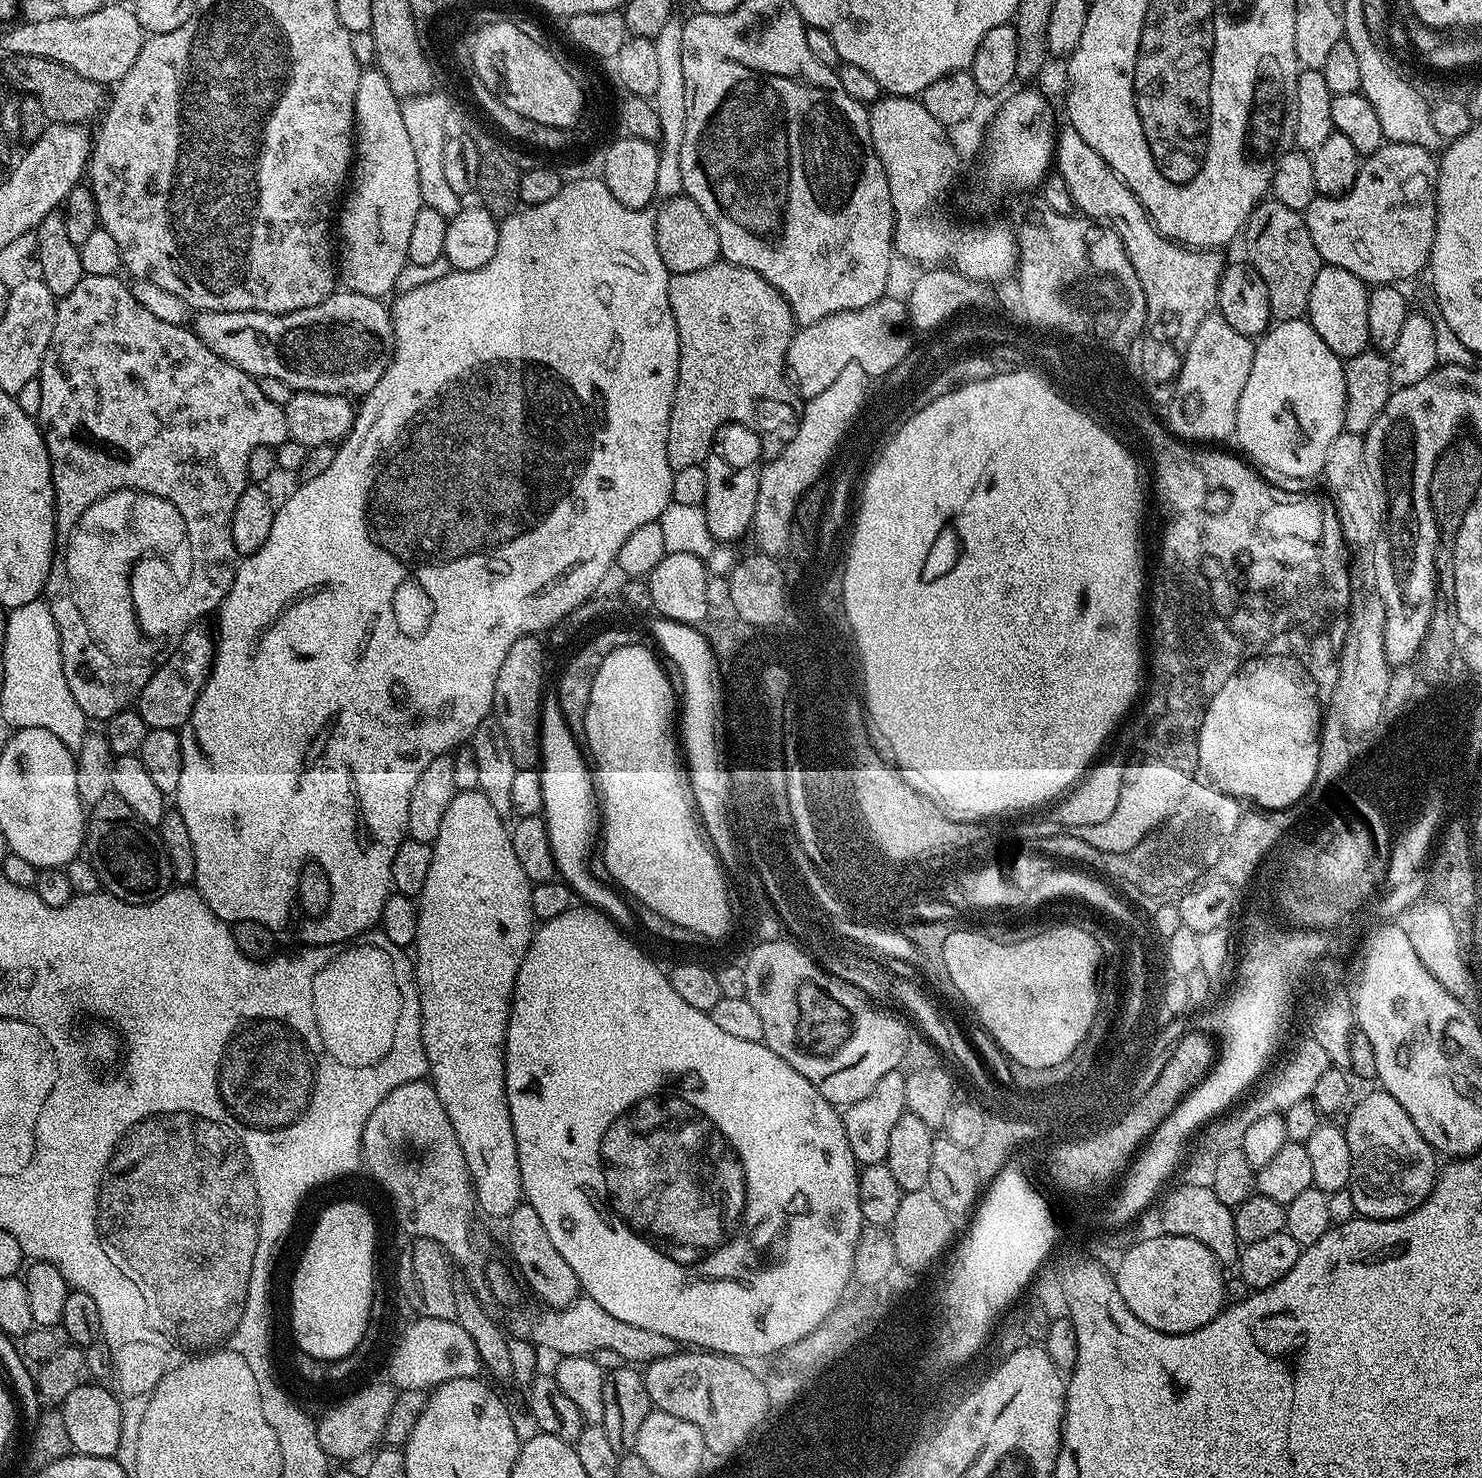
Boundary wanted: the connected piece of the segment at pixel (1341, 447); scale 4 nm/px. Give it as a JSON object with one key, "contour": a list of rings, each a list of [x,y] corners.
{"contour":[[[1341,432],[1330,446],[1324,463],[1323,479],[1328,479],[1328,492],[1331,503],[1340,520],[1340,531],[1344,533],[1349,545],[1376,543],[1378,534],[1384,530],[1384,507],[1382,494],[1378,494],[1378,486],[1374,486],[1374,476],[1366,466],[1364,457],[1364,437],[1353,432]]]}

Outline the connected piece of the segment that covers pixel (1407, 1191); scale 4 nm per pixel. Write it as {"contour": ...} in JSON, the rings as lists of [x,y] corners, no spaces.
{"contour":[[[1375,1091],[1353,1106],[1348,1124],[1343,1125],[1352,1159],[1350,1191],[1357,1217],[1393,1220],[1415,1210],[1432,1192],[1438,1175],[1438,1156],[1396,1099],[1389,1092]]]}

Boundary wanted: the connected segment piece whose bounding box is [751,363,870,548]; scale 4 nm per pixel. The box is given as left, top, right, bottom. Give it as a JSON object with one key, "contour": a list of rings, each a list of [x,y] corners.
{"contour":[[[852,363],[845,366],[838,378],[825,389],[819,389],[815,397],[803,405],[800,414],[800,425],[790,438],[790,446],[778,454],[778,458],[767,461],[760,470],[760,485],[758,486],[758,502],[754,510],[751,531],[755,534],[755,545],[760,548],[764,544],[776,544],[776,536],[784,534],[784,526],[788,522],[792,508],[792,500],[799,495],[801,488],[819,472],[829,448],[835,444],[841,428],[844,427],[848,416],[855,411],[859,404],[861,388],[870,377],[863,372],[862,367]]]}

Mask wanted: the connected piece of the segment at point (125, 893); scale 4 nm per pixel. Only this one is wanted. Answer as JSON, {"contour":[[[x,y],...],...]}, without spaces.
{"contour":[[[114,794],[91,805],[86,816],[83,846],[86,858],[90,866],[94,866],[94,874],[98,874],[101,889],[127,904],[149,904],[170,888],[172,871],[168,868],[168,859],[164,857],[159,839],[148,832],[151,831],[136,819],[126,802]]]}

